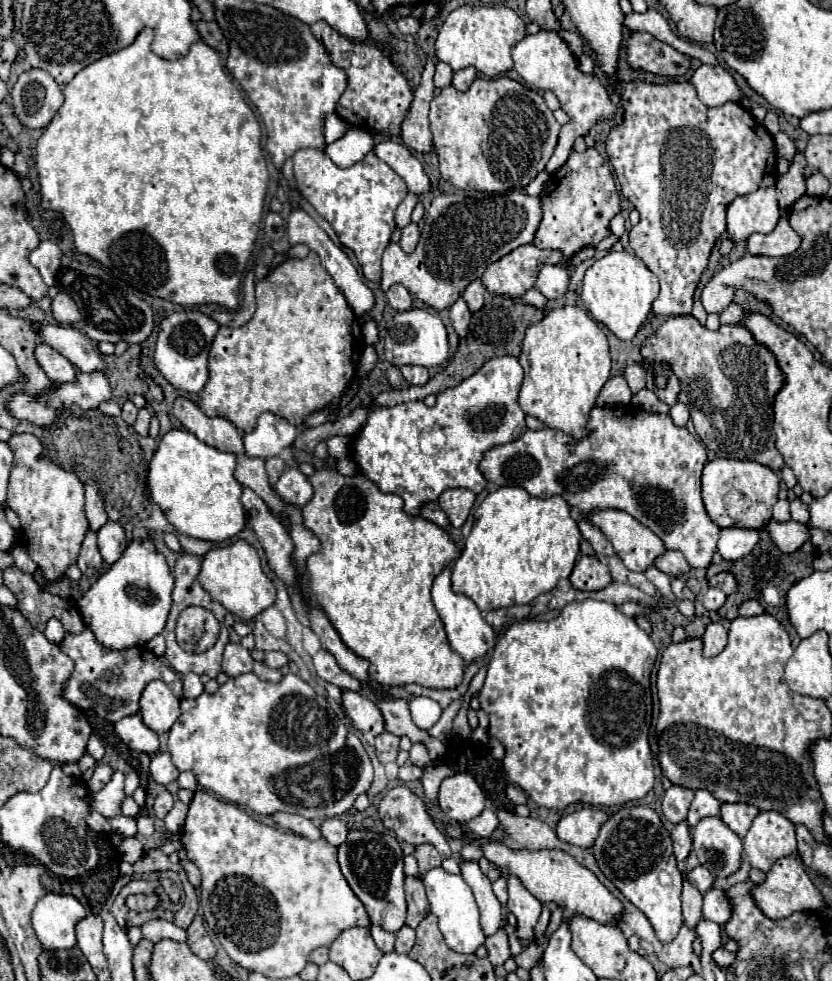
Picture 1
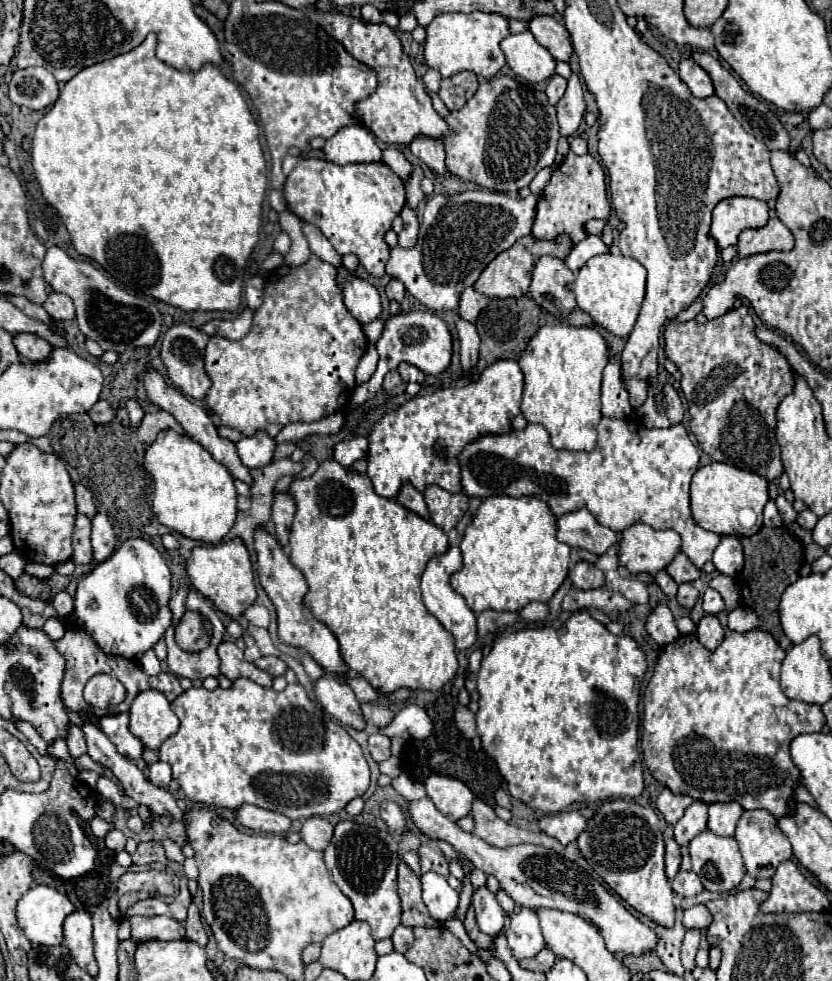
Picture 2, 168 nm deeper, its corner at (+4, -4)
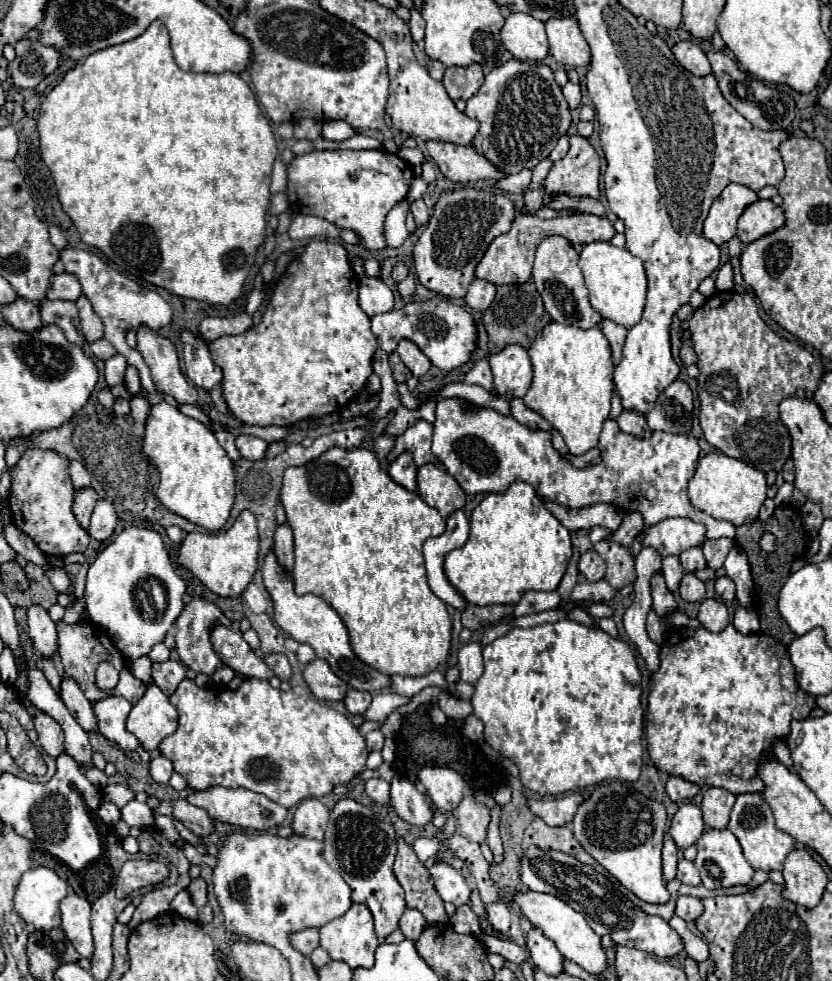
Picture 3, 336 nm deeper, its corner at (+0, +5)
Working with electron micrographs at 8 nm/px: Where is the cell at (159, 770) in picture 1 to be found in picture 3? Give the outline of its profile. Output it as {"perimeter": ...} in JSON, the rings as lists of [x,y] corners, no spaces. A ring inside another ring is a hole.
{"perimeter":[[[156,756],[152,762],[150,762],[150,774],[152,778],[158,782],[158,784],[168,784],[170,776],[172,776],[172,762],[164,756]]]}

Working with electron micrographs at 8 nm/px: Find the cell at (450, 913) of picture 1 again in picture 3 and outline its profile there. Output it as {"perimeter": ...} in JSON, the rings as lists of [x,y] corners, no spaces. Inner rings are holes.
{"perimeter":[[[436,862],[430,866],[430,876],[436,884],[436,890],[440,892],[444,902],[452,902],[456,906],[462,906],[470,900],[470,888],[466,880],[446,862]]]}

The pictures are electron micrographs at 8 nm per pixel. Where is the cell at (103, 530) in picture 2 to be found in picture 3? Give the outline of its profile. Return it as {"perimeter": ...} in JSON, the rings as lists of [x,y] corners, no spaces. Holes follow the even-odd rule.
{"perimeter":[[[98,500],[90,518],[90,526],[88,526],[88,534],[98,540],[104,542],[112,536],[116,528],[116,512],[110,500]]]}

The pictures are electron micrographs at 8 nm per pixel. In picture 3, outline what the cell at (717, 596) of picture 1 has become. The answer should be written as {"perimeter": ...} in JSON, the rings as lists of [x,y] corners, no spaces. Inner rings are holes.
{"perimeter":[[[722,576],[716,580],[716,594],[722,600],[734,600],[736,598],[736,584],[728,576]]]}

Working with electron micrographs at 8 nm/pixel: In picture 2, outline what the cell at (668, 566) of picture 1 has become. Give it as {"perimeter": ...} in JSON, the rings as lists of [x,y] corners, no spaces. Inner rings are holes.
{"perimeter":[[[678,553],[672,563],[666,567],[666,573],[676,581],[676,583],[686,583],[686,581],[696,581],[700,577],[700,571],[690,563],[690,559],[684,553]]]}

